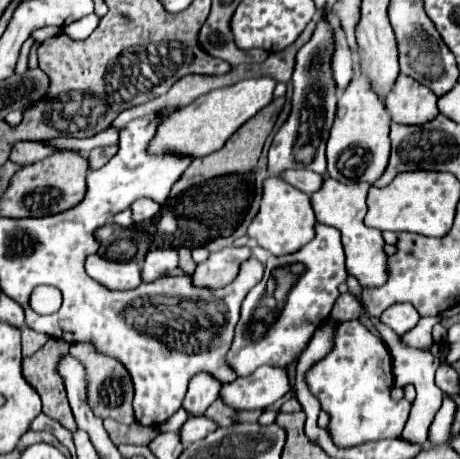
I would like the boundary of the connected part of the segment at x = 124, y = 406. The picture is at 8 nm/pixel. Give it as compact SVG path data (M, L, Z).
M88 341L82 343L72 343L70 345L70 353L74 357L78 357L88 373L90 385L88 385L88 401L92 405L92 411L96 417L100 419L116 419L118 423L130 425L132 423L132 393L128 393L128 381L124 381L124 377L128 377L126 367L114 359L114 357L106 357L102 353L96 351L94 345L90 345Z

